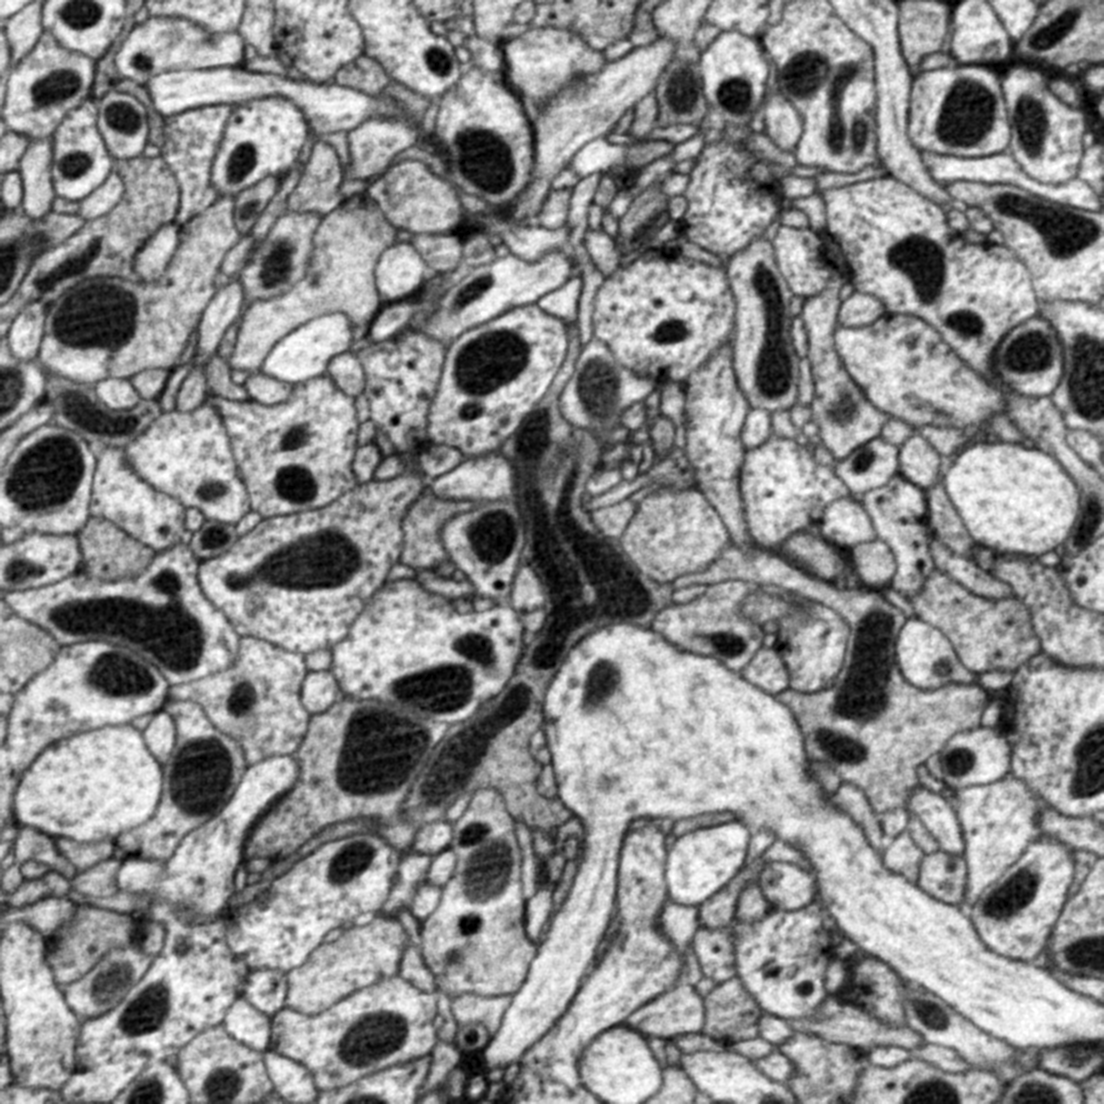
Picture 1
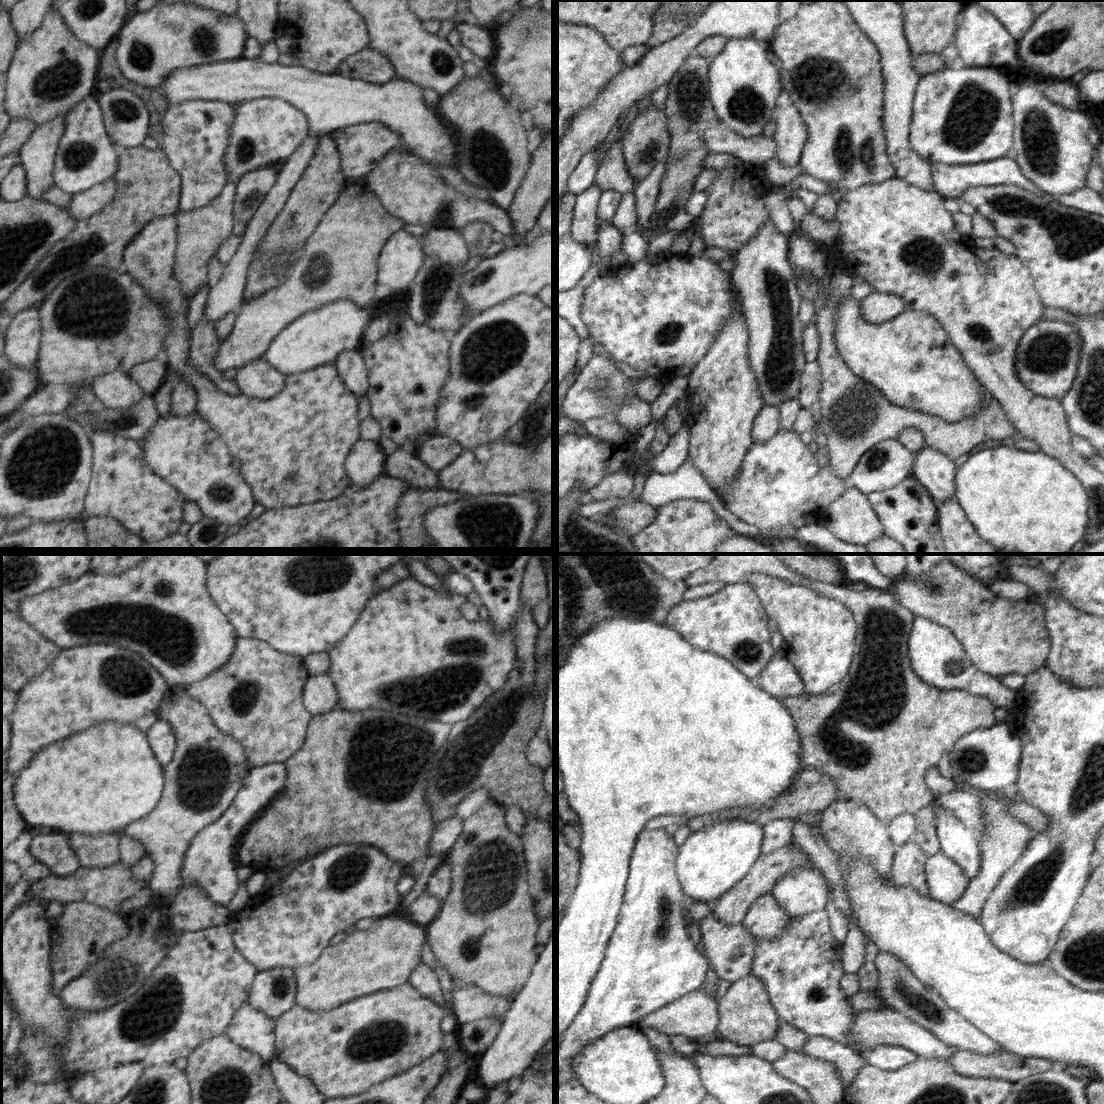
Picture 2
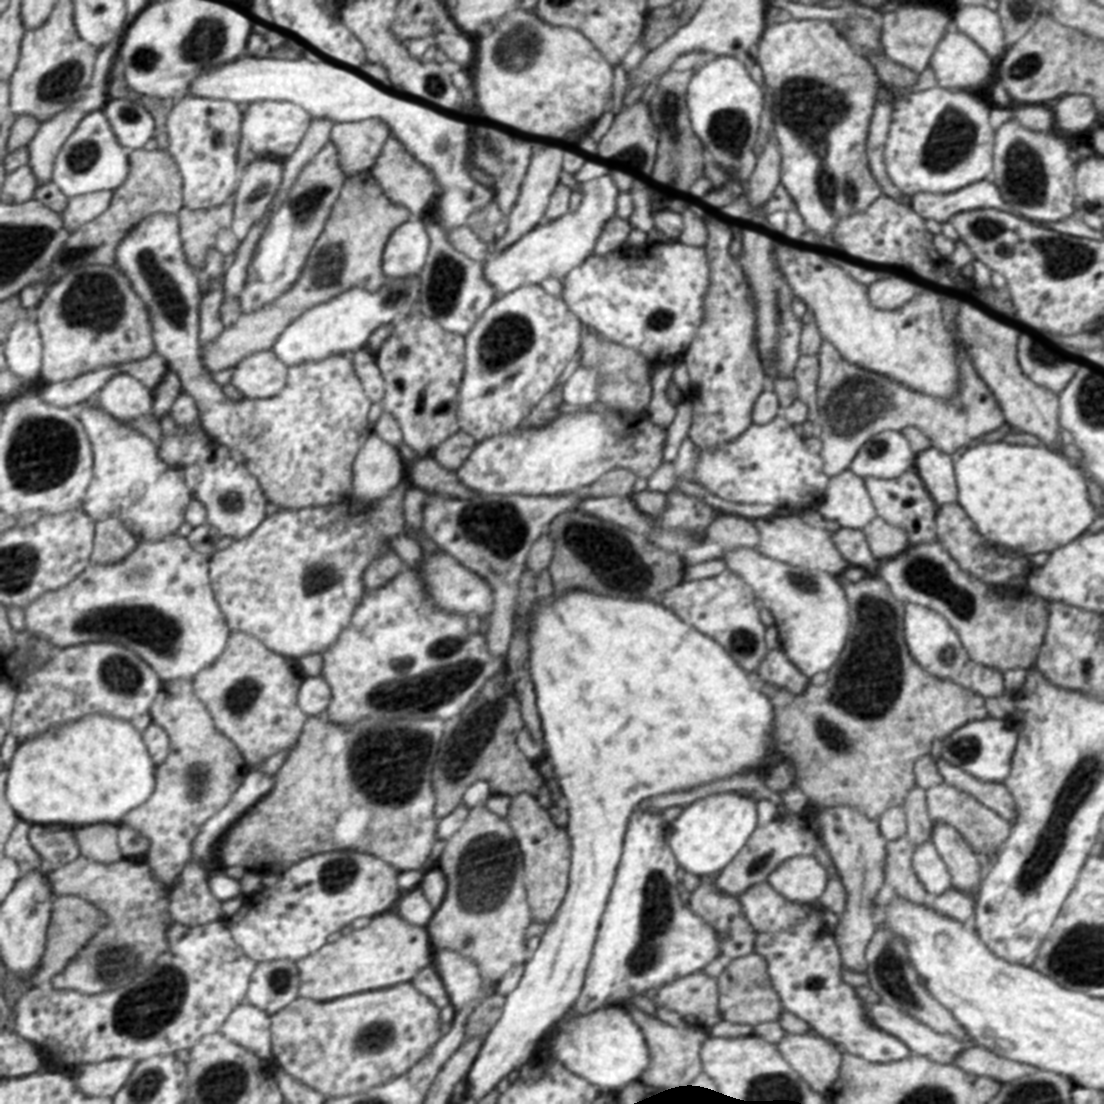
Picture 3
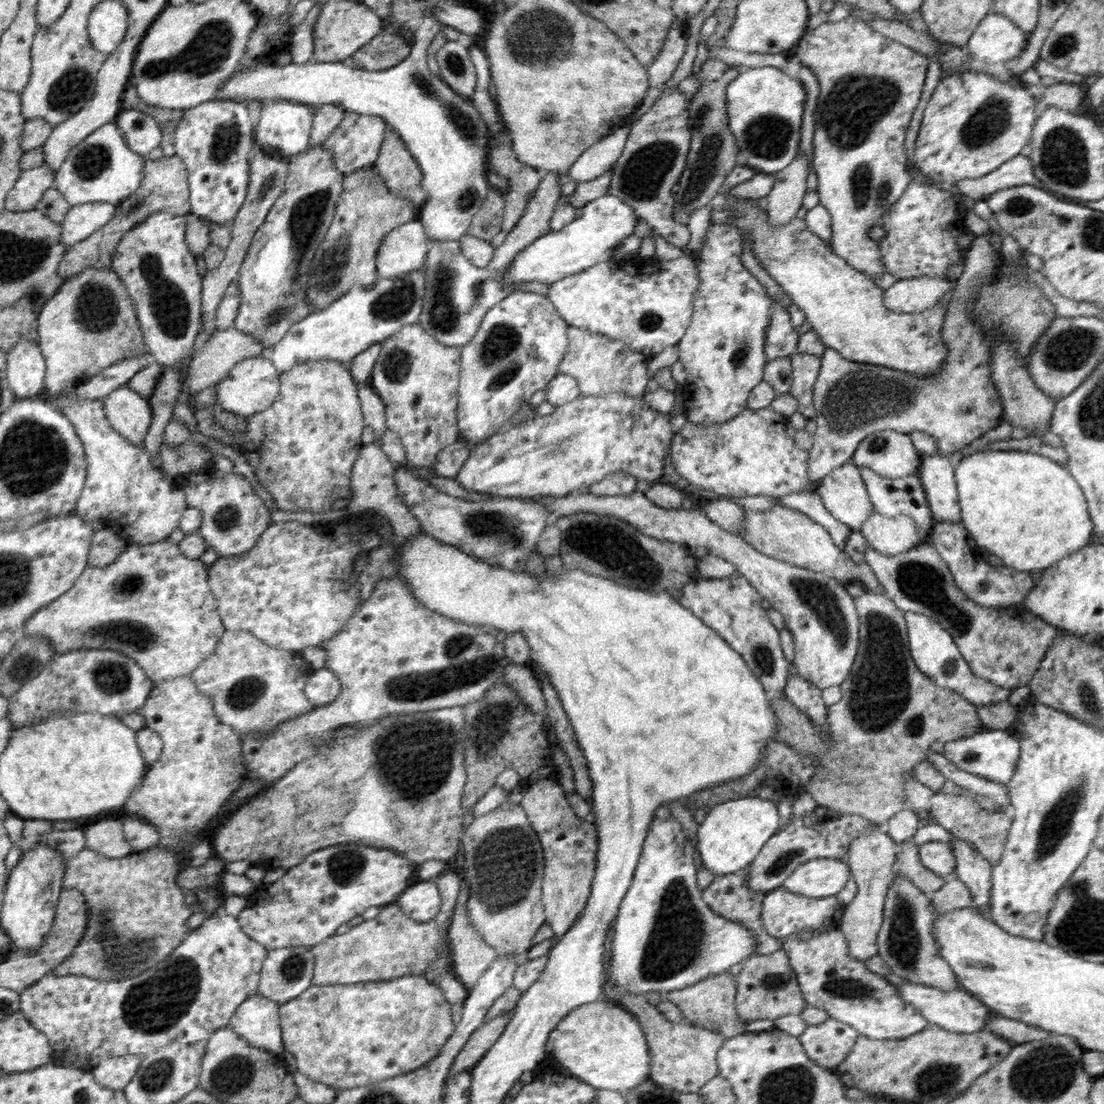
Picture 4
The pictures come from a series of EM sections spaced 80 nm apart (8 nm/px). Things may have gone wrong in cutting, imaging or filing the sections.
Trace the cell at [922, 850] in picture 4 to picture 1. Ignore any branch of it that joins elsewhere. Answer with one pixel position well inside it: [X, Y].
[943, 876]

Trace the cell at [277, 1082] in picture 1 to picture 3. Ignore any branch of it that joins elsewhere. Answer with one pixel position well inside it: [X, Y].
[303, 1097]

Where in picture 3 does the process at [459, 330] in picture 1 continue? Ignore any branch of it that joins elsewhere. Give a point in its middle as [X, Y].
[551, 251]

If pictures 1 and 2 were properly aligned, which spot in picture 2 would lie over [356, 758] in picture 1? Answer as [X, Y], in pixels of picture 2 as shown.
[359, 762]

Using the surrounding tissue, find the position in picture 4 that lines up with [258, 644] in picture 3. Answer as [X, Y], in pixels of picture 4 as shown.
[259, 645]

